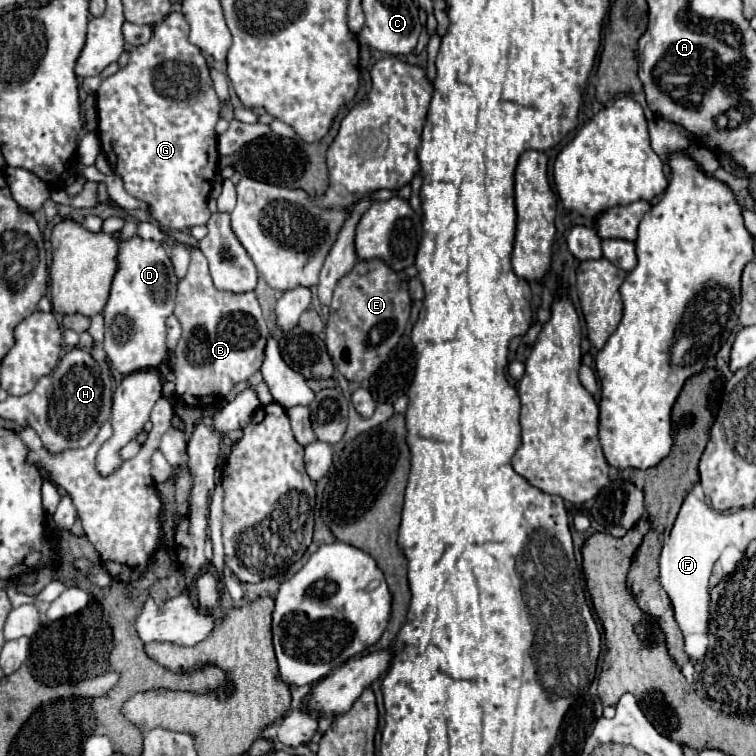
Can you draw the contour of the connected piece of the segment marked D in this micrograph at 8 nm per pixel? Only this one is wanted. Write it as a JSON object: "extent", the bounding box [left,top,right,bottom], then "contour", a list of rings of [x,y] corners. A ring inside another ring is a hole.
{"extent":[104,237,178,375],"contour":[[[132,237],[118,245],[120,267],[104,307],[104,351],[118,373],[130,375],[134,371],[158,369],[166,361],[166,319],[174,311],[178,279],[162,243]]]}

